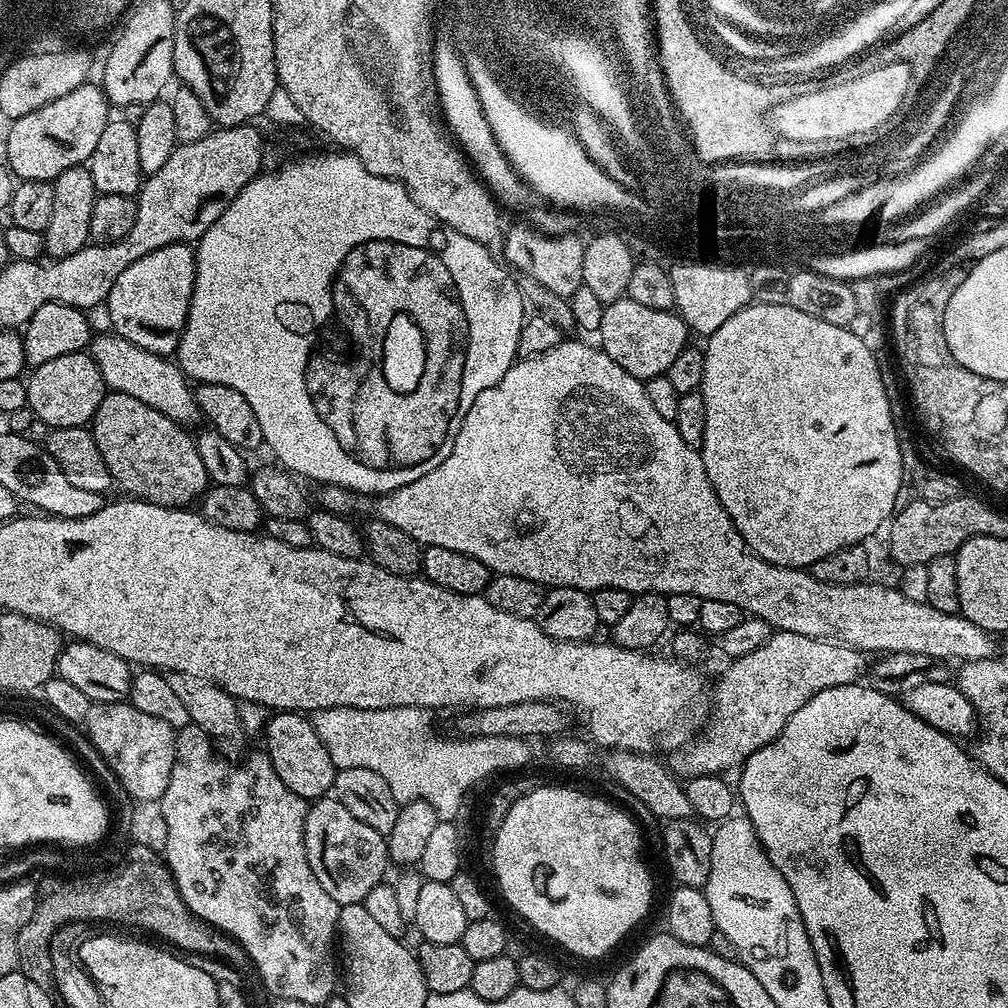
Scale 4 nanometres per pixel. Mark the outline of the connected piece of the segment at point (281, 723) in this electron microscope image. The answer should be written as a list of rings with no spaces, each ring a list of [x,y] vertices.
[[[280,710],[273,716],[276,717],[267,721],[262,737],[268,761],[274,766],[278,778],[282,778],[282,782],[286,782],[286,786],[290,786],[290,790],[303,800],[315,802],[327,797],[333,791],[338,769],[326,746],[322,746],[322,738],[318,738],[316,728],[299,712]]]

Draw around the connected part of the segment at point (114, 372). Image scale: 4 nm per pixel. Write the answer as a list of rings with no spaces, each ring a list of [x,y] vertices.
[[[115,334],[107,335],[100,336],[97,340],[95,337],[90,344],[90,355],[102,374],[105,389],[130,394],[130,398],[146,402],[146,406],[166,414],[166,418],[181,426],[192,426],[196,419],[201,419],[195,391],[190,387],[188,377],[181,372],[179,364],[169,357],[142,350],[142,346],[134,346],[134,342],[126,338]]]

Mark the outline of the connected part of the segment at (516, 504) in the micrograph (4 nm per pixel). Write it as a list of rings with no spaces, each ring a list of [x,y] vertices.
[[[561,339],[558,346],[546,352],[529,355],[517,359],[515,364],[494,382],[478,398],[474,398],[474,406],[462,418],[462,426],[458,430],[458,438],[454,438],[454,446],[450,454],[430,474],[422,474],[414,482],[402,486],[393,492],[377,495],[372,504],[375,519],[385,520],[398,530],[410,534],[421,546],[438,546],[446,550],[454,550],[458,554],[470,554],[470,558],[478,558],[494,574],[505,576],[514,574],[518,578],[530,578],[534,582],[554,588],[617,588],[633,594],[641,592],[663,592],[665,594],[694,594],[701,600],[717,600],[718,602],[734,602],[749,617],[765,620],[772,630],[802,634],[806,638],[831,640],[833,644],[845,644],[857,648],[860,652],[887,654],[889,652],[909,652],[910,654],[926,654],[941,662],[967,662],[981,659],[993,637],[982,631],[974,622],[959,614],[942,614],[942,610],[934,610],[927,602],[913,602],[900,592],[899,587],[887,588],[884,584],[851,584],[838,586],[818,582],[811,571],[803,568],[787,568],[766,562],[757,552],[750,550],[744,539],[738,534],[734,522],[726,514],[718,494],[710,486],[710,478],[706,474],[706,466],[702,462],[699,451],[686,442],[682,442],[682,434],[678,434],[671,420],[662,418],[654,406],[650,406],[650,398],[646,398],[644,381],[631,376],[614,358],[605,354],[599,346],[591,348],[580,340]]]

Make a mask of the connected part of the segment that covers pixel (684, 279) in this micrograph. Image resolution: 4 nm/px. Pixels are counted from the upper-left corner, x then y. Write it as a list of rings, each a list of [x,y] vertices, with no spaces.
[[[681,262],[671,265],[670,275],[676,299],[675,311],[684,319],[693,333],[701,332],[704,338],[712,335],[726,318],[747,308],[752,300],[752,282],[741,270],[732,272],[725,268],[685,268]]]

